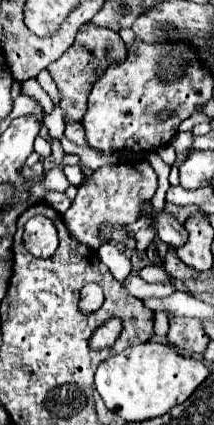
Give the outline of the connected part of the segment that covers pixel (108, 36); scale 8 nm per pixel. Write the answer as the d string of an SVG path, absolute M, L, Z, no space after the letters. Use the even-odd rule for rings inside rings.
M88 27L84 31L78 31L74 45L54 63L48 65L52 71L52 79L60 91L60 103L58 107L64 111L66 123L82 121L86 115L86 101L90 95L90 89L94 87L94 81L106 71L106 65L110 65L114 59L122 61L126 57L126 45L120 39L120 35L108 27Z

